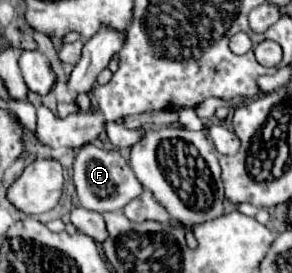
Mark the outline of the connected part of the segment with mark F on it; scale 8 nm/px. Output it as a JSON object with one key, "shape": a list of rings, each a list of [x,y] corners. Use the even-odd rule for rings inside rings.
{"shape":[[[96,145],[80,147],[72,169],[74,169],[72,181],[74,181],[80,205],[90,211],[96,211],[96,213],[122,211],[132,199],[136,199],[144,191],[142,183],[136,179],[132,167],[130,167],[130,163],[118,151],[102,149]]]}

